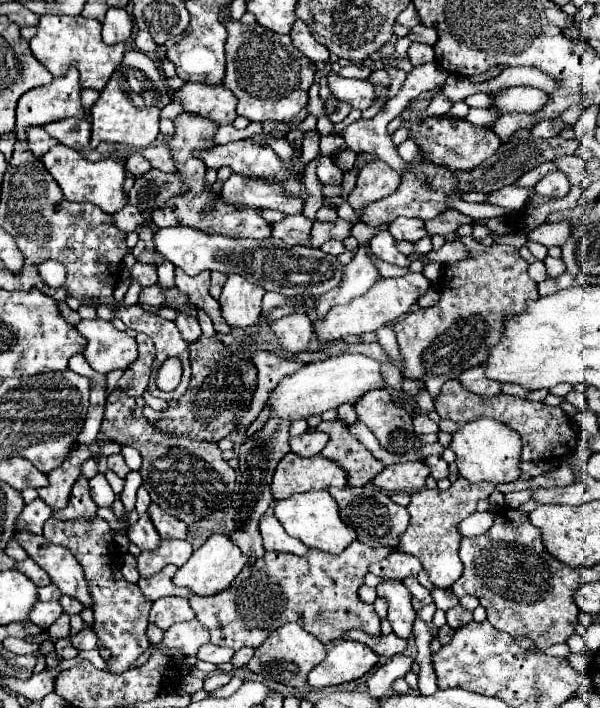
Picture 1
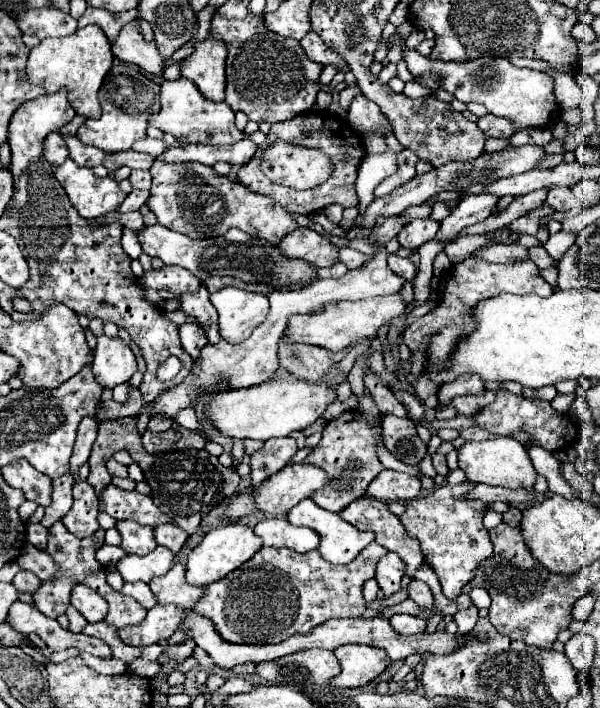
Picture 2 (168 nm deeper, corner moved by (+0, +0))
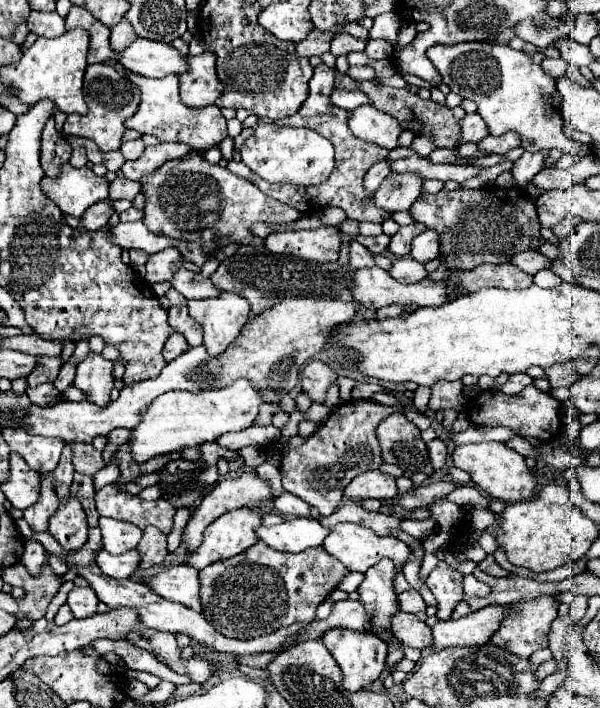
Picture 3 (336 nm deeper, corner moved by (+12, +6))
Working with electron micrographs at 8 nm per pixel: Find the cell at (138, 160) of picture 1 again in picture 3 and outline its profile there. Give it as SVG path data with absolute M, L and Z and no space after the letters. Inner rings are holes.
M118 174L118 178L114 182L110 182L110 200L134 200L134 196L140 192L140 182L132 182L128 178L124 178L122 174Z

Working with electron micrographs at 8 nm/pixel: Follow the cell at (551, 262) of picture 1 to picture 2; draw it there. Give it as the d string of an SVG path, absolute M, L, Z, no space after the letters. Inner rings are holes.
M560 230L558 234L552 234L552 236L548 238L548 242L544 244L544 248L546 248L546 252L548 252L554 260L560 260L560 258L564 256L564 252L576 242L576 238L578 238L578 234Z

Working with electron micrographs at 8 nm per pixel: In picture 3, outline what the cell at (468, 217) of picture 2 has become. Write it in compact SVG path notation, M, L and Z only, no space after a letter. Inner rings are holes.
M424 230L420 236L412 240L410 256L418 262L428 262L440 256L440 234L436 230Z

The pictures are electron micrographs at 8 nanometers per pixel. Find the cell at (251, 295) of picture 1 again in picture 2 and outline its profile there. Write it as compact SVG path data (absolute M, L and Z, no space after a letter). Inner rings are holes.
M222 288L210 294L210 302L218 310L220 336L232 344L240 344L252 330L266 320L268 298L264 294L240 288Z

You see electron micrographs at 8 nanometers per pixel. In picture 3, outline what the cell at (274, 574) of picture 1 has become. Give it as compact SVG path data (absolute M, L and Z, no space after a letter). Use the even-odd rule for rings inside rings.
M258 540L254 546L250 546L246 552L220 560L216 564L206 566L200 570L200 602L204 616L208 616L208 622L224 636L228 638L256 638L268 632L274 632L276 628L300 622L300 620L314 620L316 618L316 608L330 596L332 590L338 588L340 580L350 570L340 564L334 556L330 556L322 546L308 548L304 552L292 554L292 552L278 552L272 550L268 544Z

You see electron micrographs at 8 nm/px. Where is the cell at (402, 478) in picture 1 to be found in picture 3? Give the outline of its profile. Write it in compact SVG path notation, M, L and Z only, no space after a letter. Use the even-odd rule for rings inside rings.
M370 470L356 476L348 486L344 496L348 498L378 498L378 500L392 500L398 496L396 478L382 474L380 470Z

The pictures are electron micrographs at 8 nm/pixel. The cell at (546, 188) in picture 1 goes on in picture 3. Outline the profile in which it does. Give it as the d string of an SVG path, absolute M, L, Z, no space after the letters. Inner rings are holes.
M546 190L544 194L540 194L536 200L536 210L542 226L550 228L558 224L568 214L564 190Z

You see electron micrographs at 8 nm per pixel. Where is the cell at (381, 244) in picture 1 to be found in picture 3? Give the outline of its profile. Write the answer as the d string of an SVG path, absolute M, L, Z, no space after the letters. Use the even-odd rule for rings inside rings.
M402 256L402 258L394 258L392 260L392 268L388 270L390 276L398 282L404 282L404 284L414 284L414 282L420 282L422 278L426 278L426 270L424 270L424 264L412 260L410 256Z

